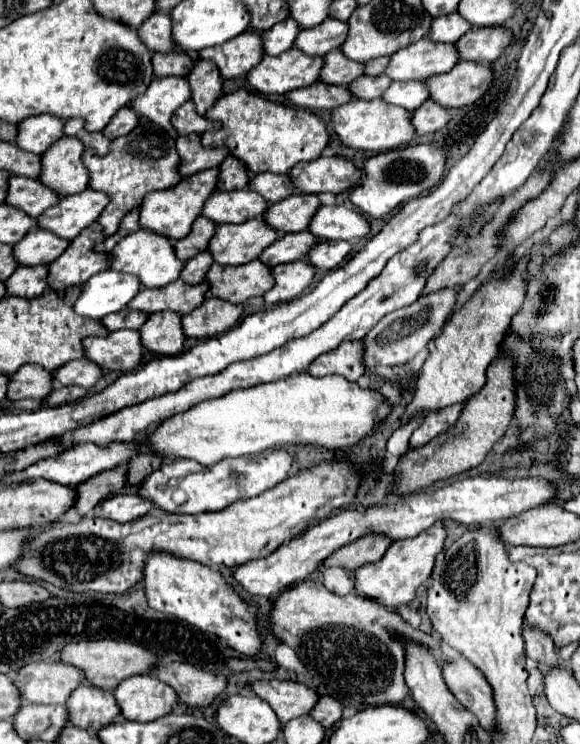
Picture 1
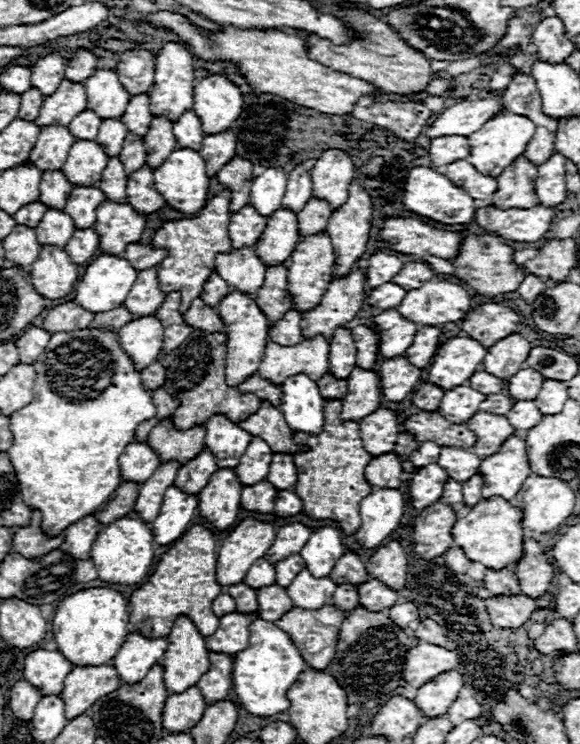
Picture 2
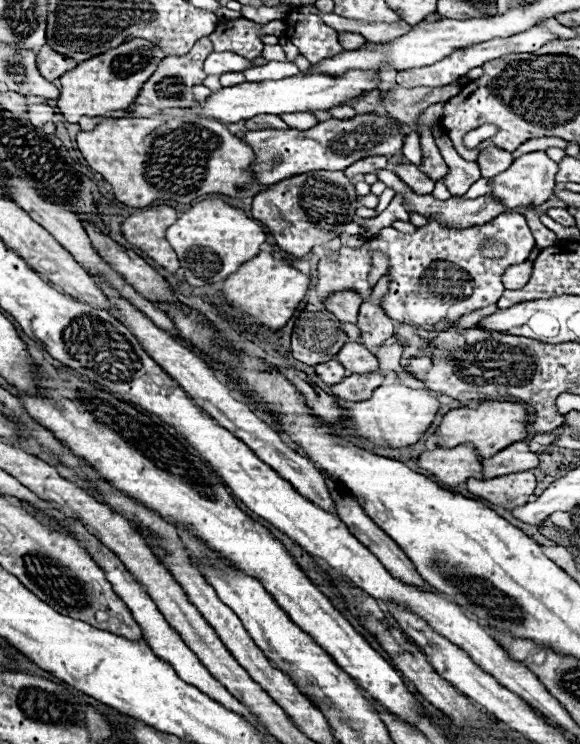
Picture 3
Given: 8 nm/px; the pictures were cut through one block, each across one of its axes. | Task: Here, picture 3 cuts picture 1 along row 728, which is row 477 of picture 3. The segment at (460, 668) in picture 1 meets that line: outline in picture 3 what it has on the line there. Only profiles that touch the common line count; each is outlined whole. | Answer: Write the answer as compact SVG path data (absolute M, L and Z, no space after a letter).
M516 442L484 460L484 478L504 476L504 472L524 472L524 468L536 468L540 458L530 450L528 442Z

